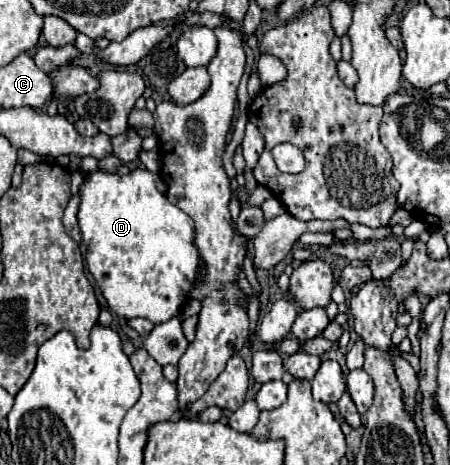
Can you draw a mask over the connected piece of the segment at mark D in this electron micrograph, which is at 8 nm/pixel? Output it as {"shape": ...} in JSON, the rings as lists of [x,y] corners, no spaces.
{"shape":[[[102,170],[84,176],[80,188],[82,202],[78,210],[78,224],[82,240],[86,244],[86,264],[94,276],[108,308],[120,318],[146,318],[154,324],[168,322],[180,316],[182,308],[190,300],[192,284],[200,268],[200,254],[194,242],[194,222],[178,206],[174,206],[164,194],[156,190],[156,174],[148,170],[132,170],[126,176],[106,174]]]}

